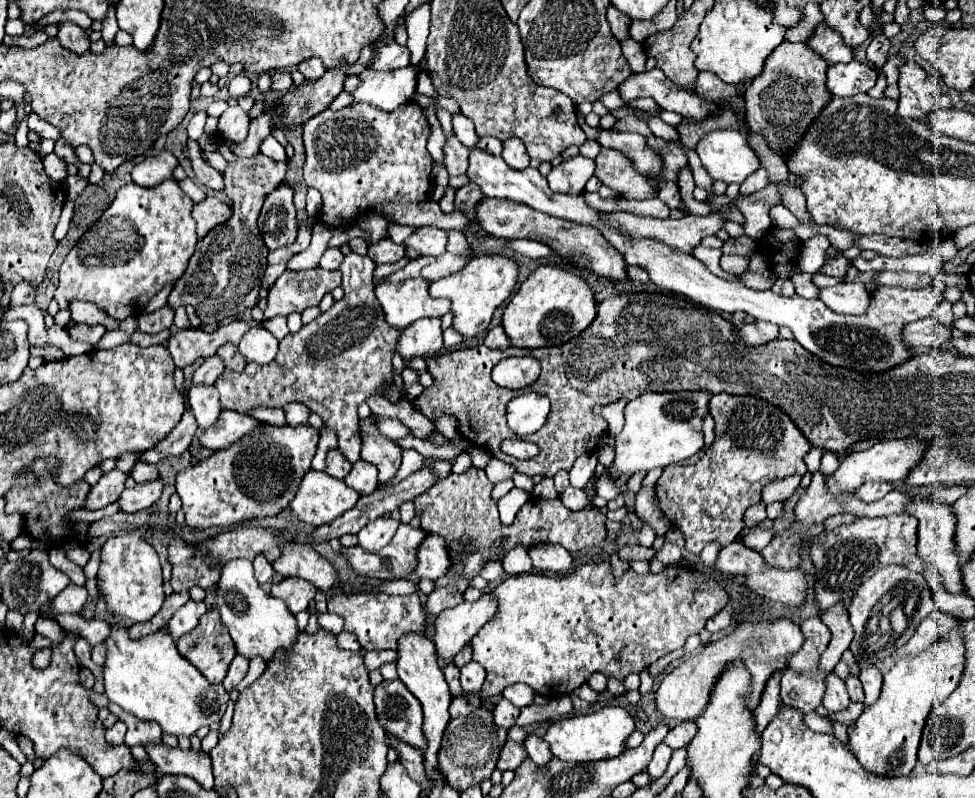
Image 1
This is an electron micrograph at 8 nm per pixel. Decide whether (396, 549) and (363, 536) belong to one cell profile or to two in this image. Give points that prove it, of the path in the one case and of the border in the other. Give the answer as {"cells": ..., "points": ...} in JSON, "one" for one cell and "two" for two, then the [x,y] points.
{"cells":"two","points":[[357,544],[370,551],[380,551],[392,540],[401,524]]}

